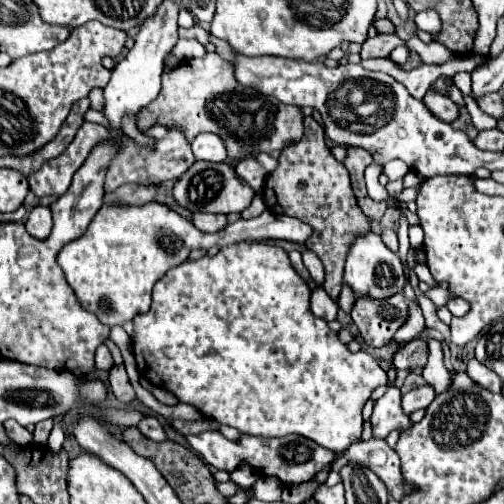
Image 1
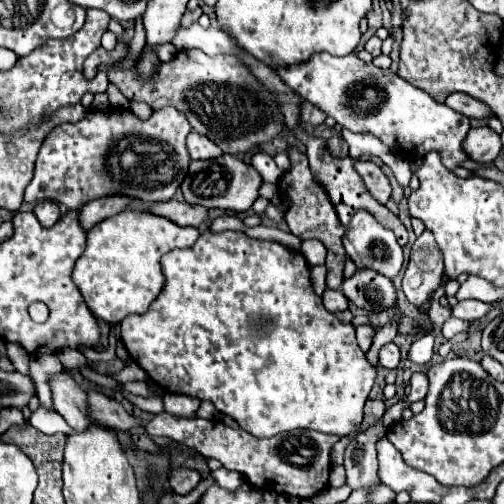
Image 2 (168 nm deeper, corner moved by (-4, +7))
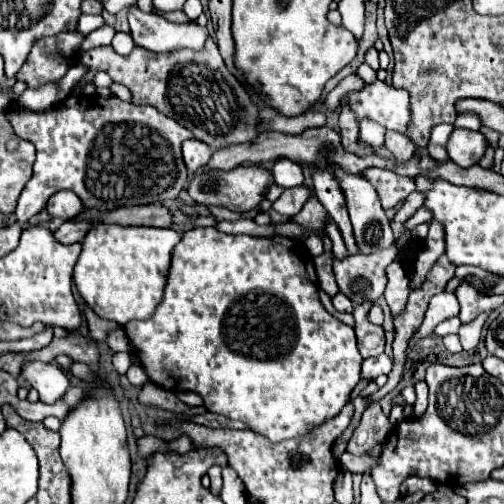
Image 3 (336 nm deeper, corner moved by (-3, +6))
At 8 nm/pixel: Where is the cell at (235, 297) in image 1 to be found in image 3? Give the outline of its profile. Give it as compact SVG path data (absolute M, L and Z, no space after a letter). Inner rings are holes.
M196 227L196 229L186 231L182 235L180 243L174 247L172 267L170 267L168 285L166 285L162 303L156 307L152 317L148 317L144 321L130 321L126 325L126 333L134 345L136 357L140 359L140 363L152 383L156 383L164 389L170 389L170 391L172 391L172 387L174 387L174 391L194 391L206 401L204 407L208 411L224 415L228 419L244 421L252 431L268 437L274 443L300 437L300 435L312 431L314 427L318 427L320 423L336 417L342 411L342 407L348 403L352 389L360 381L362 357L356 347L354 329L340 323L338 319L334 319L322 307L320 297L318 297L318 277L314 271L312 255L308 253L308 249L304 247L302 241L290 239L290 237L276 235L276 237L268 239L268 237L252 237L252 235L228 235L214 227Z

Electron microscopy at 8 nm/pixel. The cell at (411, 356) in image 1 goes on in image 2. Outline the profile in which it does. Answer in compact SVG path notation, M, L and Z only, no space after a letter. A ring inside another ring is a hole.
M385 344L381 348L381 352L379 352L379 364L381 366L385 366L385 368L397 368L399 360L401 360L401 352L399 352L399 348L395 344Z

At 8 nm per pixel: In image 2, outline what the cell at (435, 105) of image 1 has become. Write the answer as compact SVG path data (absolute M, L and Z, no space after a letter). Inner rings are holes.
M459 92L447 96L445 104L447 104L449 108L453 108L455 112L461 112L461 114L467 116L467 118L489 118L489 116L493 114L491 108L485 106L483 102L471 98L471 96L467 96L467 94L459 94Z

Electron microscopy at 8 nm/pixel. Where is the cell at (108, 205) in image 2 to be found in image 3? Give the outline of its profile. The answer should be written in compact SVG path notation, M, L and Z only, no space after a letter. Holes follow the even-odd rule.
M64 221L58 229L56 229L56 233L54 233L54 237L62 243L62 245L70 245L70 243L80 243L82 239L84 239L84 235L88 233L88 229L92 227L92 223L88 223L88 221Z

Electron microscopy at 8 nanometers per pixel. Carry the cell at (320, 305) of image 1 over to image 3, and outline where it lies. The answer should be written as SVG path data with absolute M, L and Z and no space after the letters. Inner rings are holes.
M338 293L338 295L334 295L332 297L332 303L334 303L334 307L340 311L340 313L352 313L352 301L344 295L344 293Z

